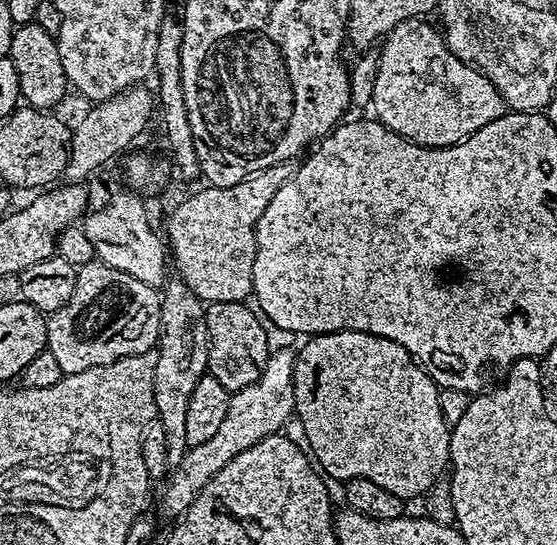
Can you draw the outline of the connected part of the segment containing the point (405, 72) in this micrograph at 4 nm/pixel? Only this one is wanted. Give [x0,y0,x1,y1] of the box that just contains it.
[370,17,506,149]

